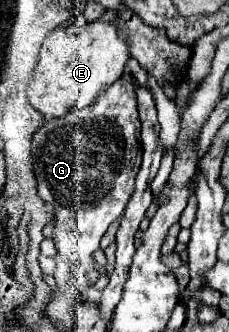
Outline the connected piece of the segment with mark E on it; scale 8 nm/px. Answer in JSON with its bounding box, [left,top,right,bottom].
[27,20,127,118]

